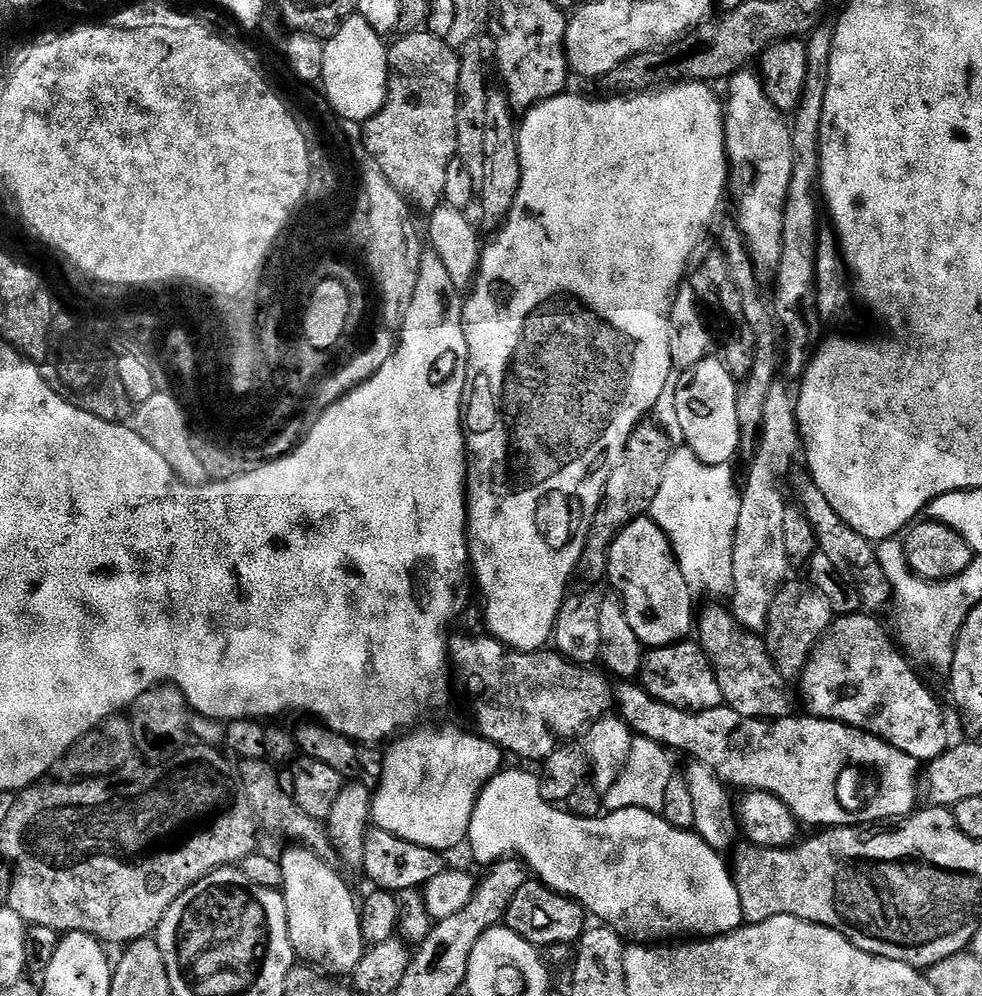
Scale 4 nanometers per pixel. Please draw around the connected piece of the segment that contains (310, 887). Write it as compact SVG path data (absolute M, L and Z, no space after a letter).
M288 846L284 856L279 857L284 875L283 894L288 911L288 933L292 951L301 961L323 970L336 978L348 978L355 972L358 962L362 962L366 951L364 935L360 929L360 908L358 900L352 897L348 884L332 869L329 861L318 858L310 850L299 846Z

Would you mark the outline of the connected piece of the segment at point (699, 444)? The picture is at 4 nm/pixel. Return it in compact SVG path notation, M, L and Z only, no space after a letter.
M709 358L698 362L698 366L686 368L680 372L677 390L677 418L682 426L684 444L706 464L733 463L740 452L740 427L738 426L738 406L736 405L737 377L730 374L723 359Z

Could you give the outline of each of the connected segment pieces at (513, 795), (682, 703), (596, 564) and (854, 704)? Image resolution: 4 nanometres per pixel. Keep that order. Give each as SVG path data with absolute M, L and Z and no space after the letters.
M507 768L490 778L474 806L467 843L472 844L472 856L478 863L491 866L498 860L519 857L540 883L578 901L600 919L597 921L632 942L664 942L667 936L688 938L691 932L696 938L715 938L744 924L742 902L738 902L733 873L724 865L725 857L695 831L670 826L663 816L638 808L609 811L594 818L574 816L542 798L537 773Z
M696 642L667 644L664 648L647 649L643 653L638 680L655 700L661 700L687 712L701 712L719 708L724 704L722 690L718 686L718 678L714 674L712 664Z
M642 422L632 431L622 458L610 470L610 478L606 478L604 497L600 499L600 505L592 519L590 534L586 538L586 546L582 550L578 565L579 579L603 581L608 574L611 544L618 538L619 532L636 519L647 517L654 505L654 498L661 489L667 460L674 445L658 423L648 423Z
M857 614L854 616L842 616L833 619L829 632L820 639L820 643L816 645L816 649L812 652L812 657L808 659L808 665L804 668L804 673L798 678L800 684L800 692L798 688L798 696L804 699L804 704L809 713L818 716L822 720L837 720L843 724L849 724L855 728L866 730L870 734L874 734L878 738L882 738L890 746L894 746L898 750L902 750L902 754L910 754L917 762L930 762L934 758L938 758L943 752L948 751L950 741L948 741L948 728L944 725L944 712L940 709L940 704L936 701L936 696L920 681L920 676L911 668L909 657L894 643L893 637L884 633L884 628L875 620L877 618L872 614Z

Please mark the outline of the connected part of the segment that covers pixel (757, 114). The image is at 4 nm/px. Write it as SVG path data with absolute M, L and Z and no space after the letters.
M741 70L732 76L728 77L726 81L728 87L728 100L726 96L726 111L724 114L724 148L728 152L728 166L730 169L730 196L736 199L736 216L740 233L744 236L744 241L748 247L748 253L752 259L754 266L754 274L762 282L772 282L776 279L776 272L779 270L782 262L782 234L784 233L784 203L788 197L790 190L790 178L794 170L794 146L792 145L792 130L789 121L786 119L785 113L778 110L778 106L774 106L774 102L770 102L770 98L766 98L766 90L764 89L764 82L759 75L752 70Z

